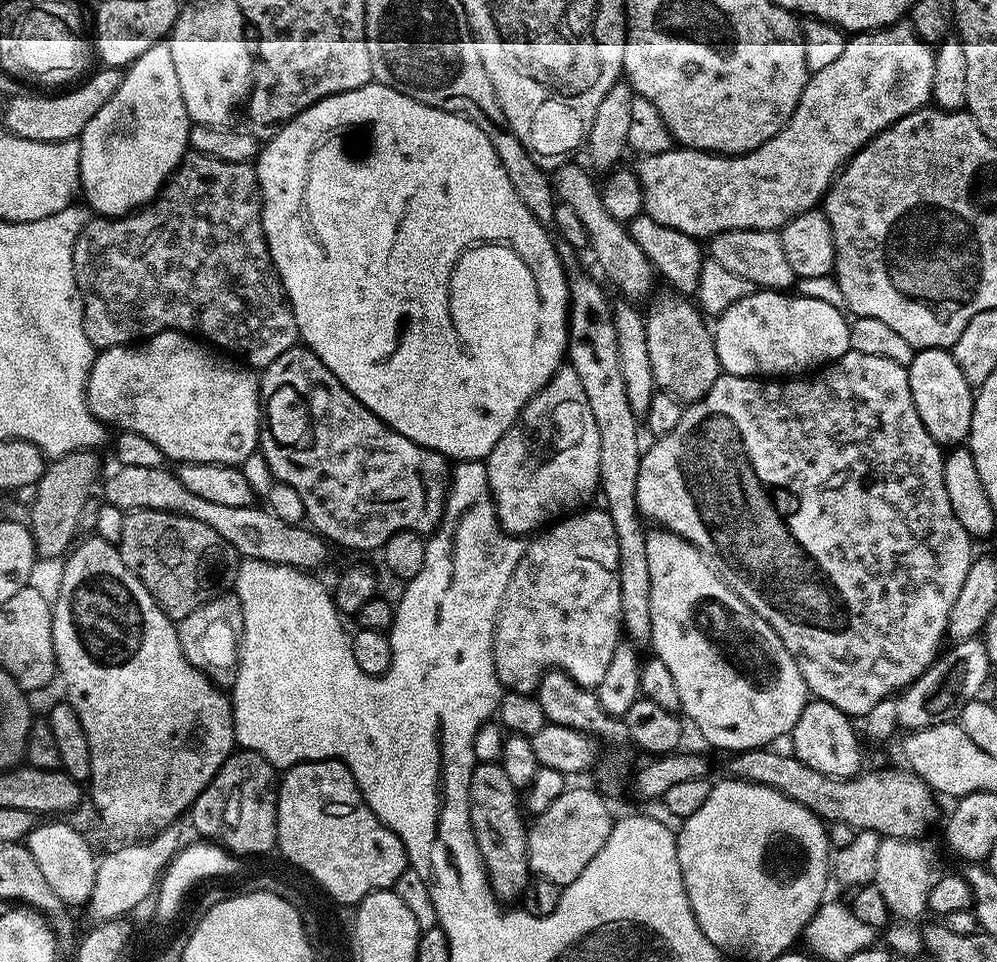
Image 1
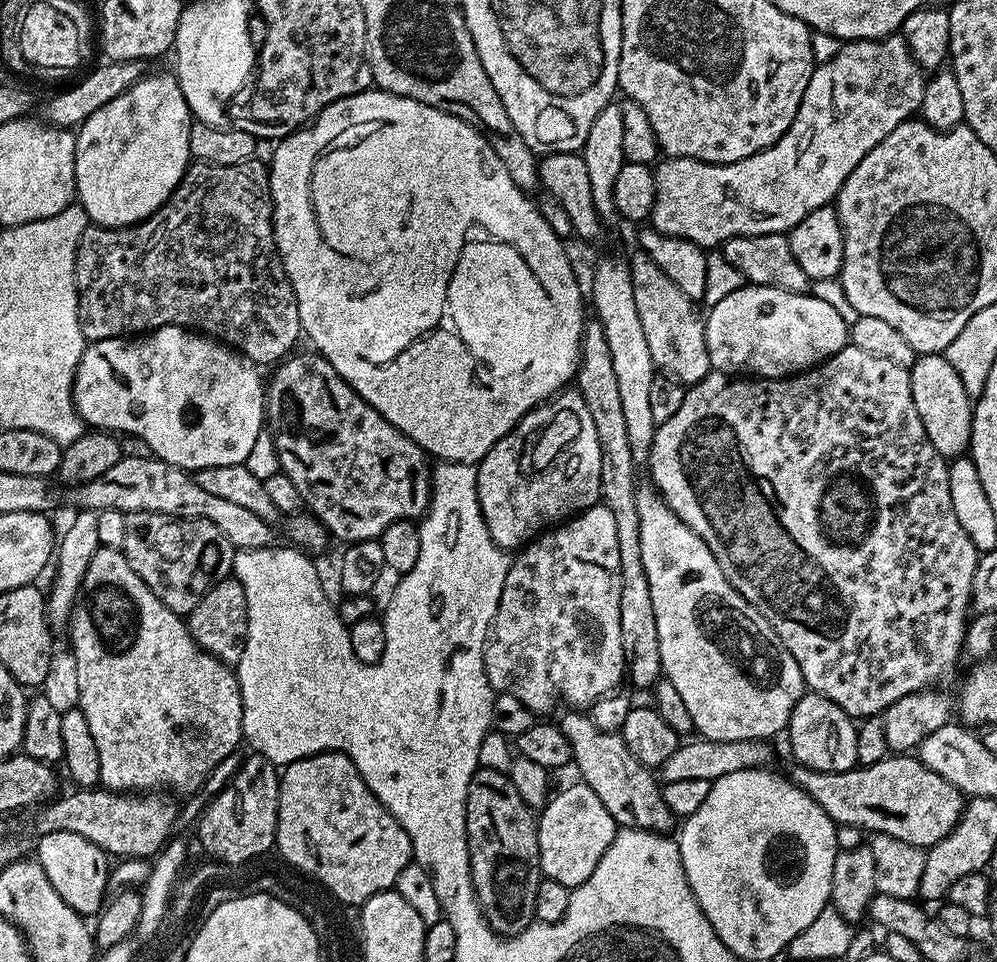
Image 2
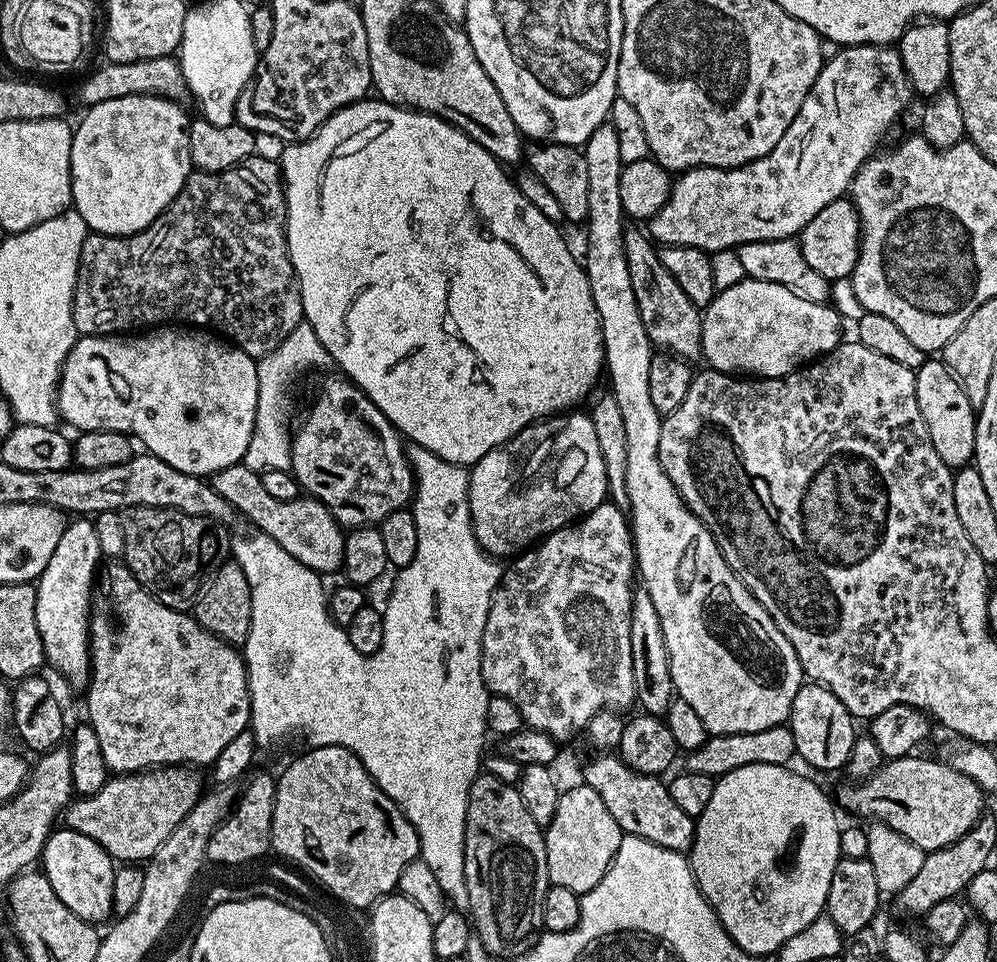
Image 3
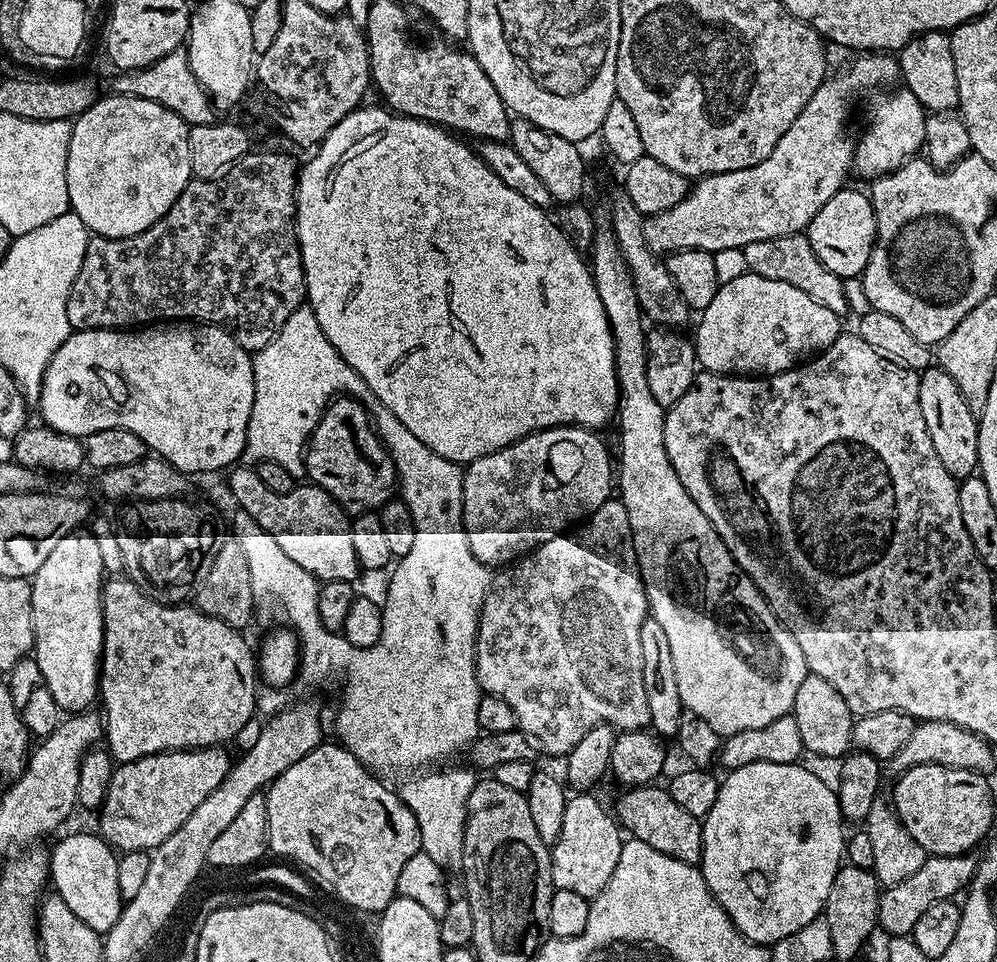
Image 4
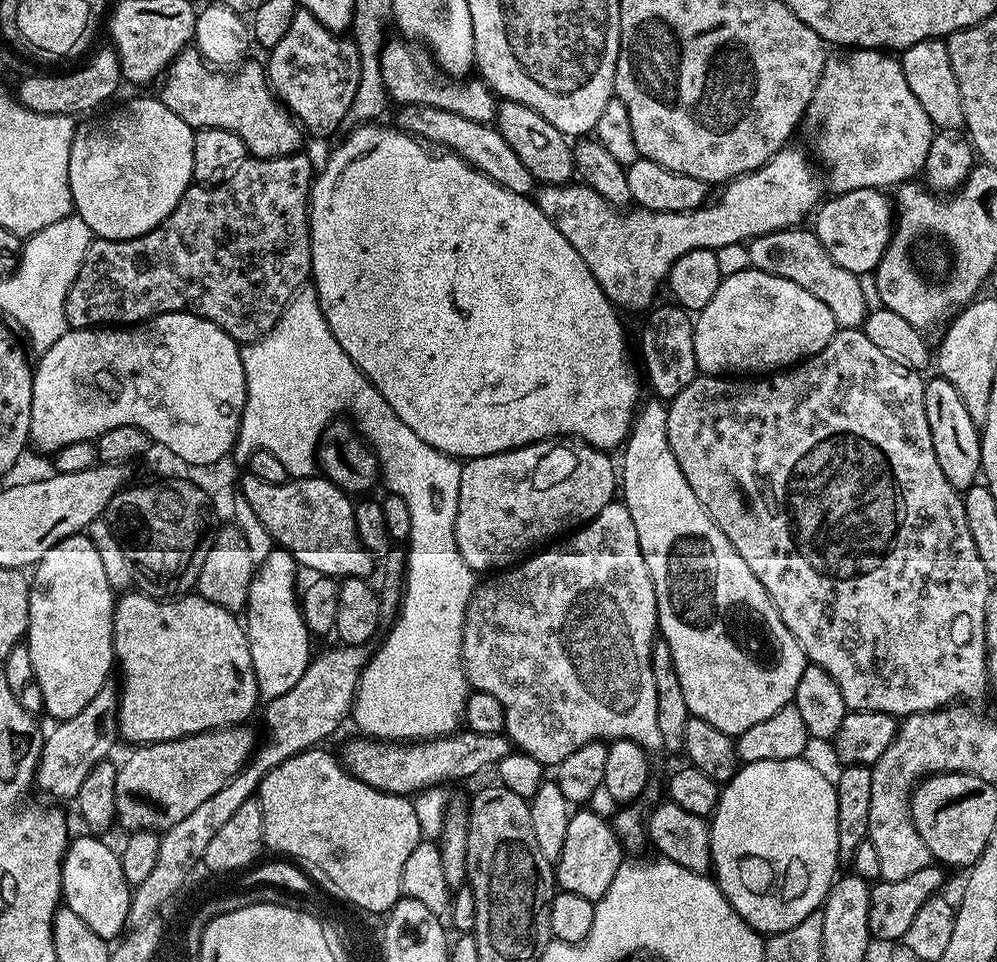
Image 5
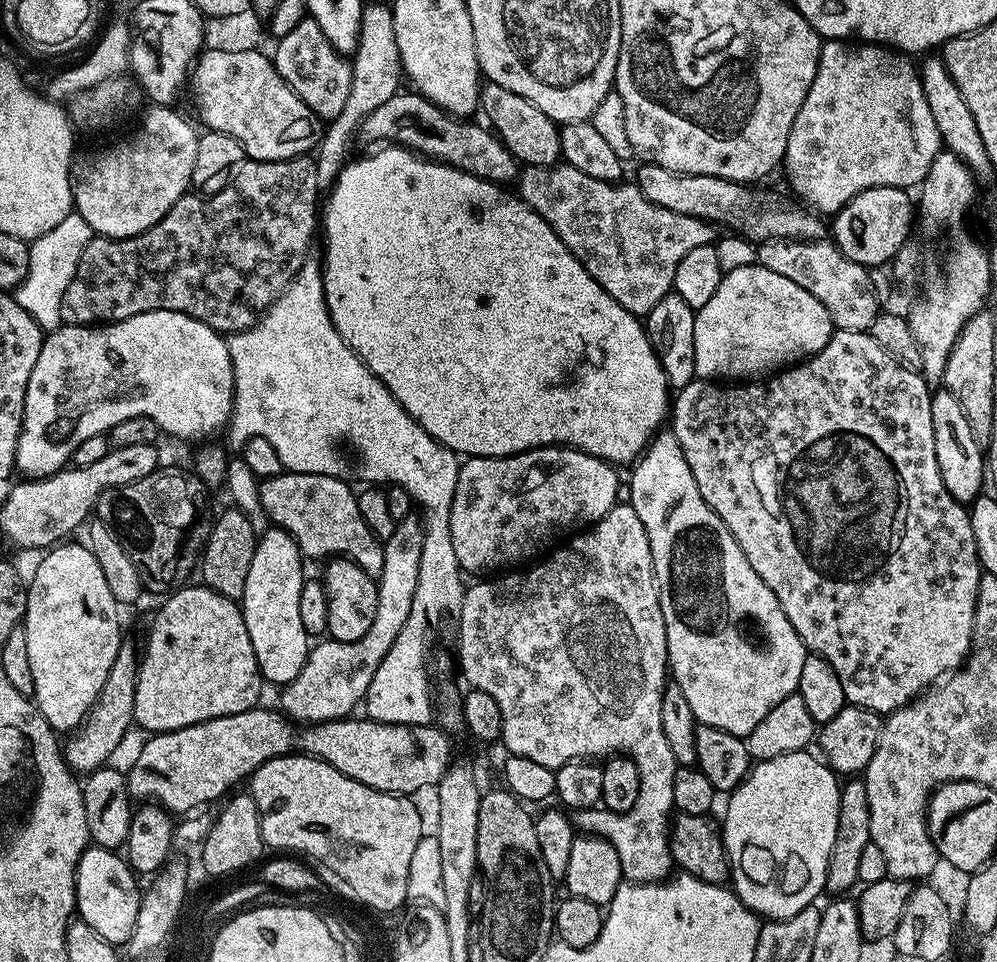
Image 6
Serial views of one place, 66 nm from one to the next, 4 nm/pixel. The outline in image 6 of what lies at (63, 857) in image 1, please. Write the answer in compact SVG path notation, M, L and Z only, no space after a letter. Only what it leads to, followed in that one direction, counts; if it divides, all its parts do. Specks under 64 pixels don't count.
M90 846L76 865L76 912L79 919L98 930L106 942L117 946L127 945L138 922L142 888L136 885L137 873L123 855L110 848Z

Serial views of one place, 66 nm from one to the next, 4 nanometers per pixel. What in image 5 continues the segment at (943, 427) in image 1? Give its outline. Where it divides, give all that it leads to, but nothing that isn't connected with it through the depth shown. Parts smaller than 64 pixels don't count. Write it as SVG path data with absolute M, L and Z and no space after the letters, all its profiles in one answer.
M933 375L924 385L926 398L926 422L930 422L930 434L934 442L934 454L938 458L938 466L942 466L942 474L957 490L967 490L977 483L981 475L980 438L981 429L970 422L970 414L959 396L958 390L950 386L940 375Z

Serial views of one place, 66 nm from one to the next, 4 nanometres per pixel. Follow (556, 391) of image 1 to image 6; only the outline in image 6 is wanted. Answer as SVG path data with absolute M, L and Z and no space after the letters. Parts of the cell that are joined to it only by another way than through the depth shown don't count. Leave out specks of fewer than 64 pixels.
M567 446L531 448L515 456L474 456L465 459L460 465L458 486L452 491L452 507L448 509L450 542L461 573L496 574L523 565L533 559L531 556L536 552L536 544L548 544L563 532L572 534L596 524L618 503L616 491L619 488L621 491L622 480L620 484L616 472L617 469L608 461Z

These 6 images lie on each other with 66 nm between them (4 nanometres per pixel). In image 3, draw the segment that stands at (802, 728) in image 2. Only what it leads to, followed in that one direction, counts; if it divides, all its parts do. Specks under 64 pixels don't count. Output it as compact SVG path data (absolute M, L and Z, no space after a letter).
M811 682L801 684L794 696L788 719L791 734L794 736L795 755L820 772L839 773L850 758L850 750L856 744L854 724L854 717L829 688Z

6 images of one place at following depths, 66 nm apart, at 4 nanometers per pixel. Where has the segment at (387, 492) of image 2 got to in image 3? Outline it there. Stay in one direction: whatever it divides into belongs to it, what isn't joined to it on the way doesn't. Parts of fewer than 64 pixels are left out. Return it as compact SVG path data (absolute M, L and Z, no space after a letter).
M343 375L328 376L320 384L304 421L295 425L292 434L292 467L290 469L301 489L312 499L322 502L332 517L345 530L379 526L386 514L408 508L416 490L416 478L408 460L405 443L374 402Z

